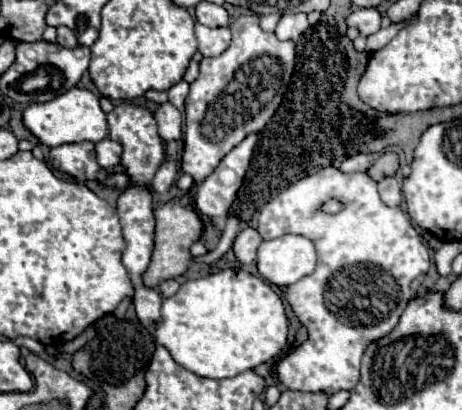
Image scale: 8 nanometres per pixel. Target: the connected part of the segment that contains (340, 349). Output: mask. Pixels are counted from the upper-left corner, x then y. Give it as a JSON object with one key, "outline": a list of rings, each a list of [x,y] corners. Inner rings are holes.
{"outline":[[[332,165],[320,168],[317,173],[303,177],[283,189],[263,205],[259,215],[259,235],[263,239],[277,239],[281,235],[293,233],[303,235],[313,241],[317,249],[317,267],[311,275],[299,279],[285,289],[287,303],[291,305],[297,319],[307,327],[309,337],[305,343],[295,347],[285,355],[275,373],[281,385],[289,391],[307,393],[327,393],[351,391],[359,381],[359,367],[365,347],[371,341],[387,335],[399,321],[405,305],[409,303],[411,283],[415,277],[425,275],[429,269],[429,247],[421,233],[411,225],[409,215],[399,207],[387,207],[377,193],[377,183],[367,173],[341,173]],[[327,199],[341,201],[343,209],[335,215],[321,211],[321,203]]]}

